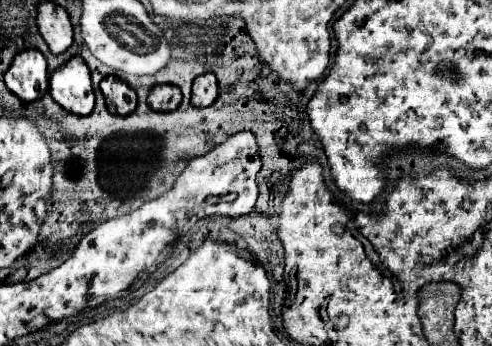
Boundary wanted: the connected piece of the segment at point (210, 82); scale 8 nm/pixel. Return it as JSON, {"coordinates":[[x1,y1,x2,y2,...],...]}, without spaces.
{"coordinates":[[205,73,199,75,193,81,193,95,191,95,191,103,195,107,209,107,215,99,217,99,219,91,217,91,217,77,213,73]]}

